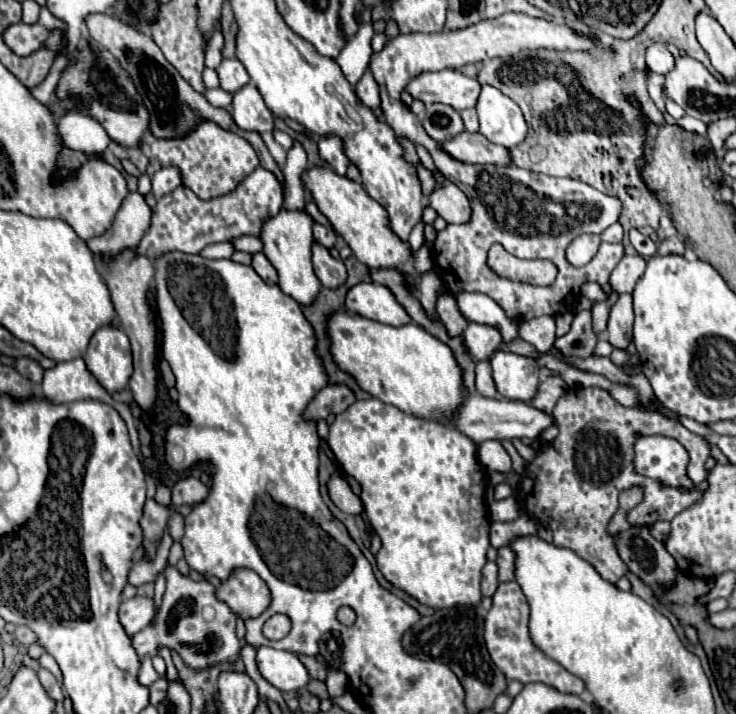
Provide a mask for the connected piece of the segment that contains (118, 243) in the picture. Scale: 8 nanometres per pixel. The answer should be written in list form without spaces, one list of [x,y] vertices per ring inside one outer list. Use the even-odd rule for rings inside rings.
[[[130,191],[124,197],[112,225],[102,235],[88,241],[90,251],[98,253],[98,249],[122,249],[122,245],[138,245],[150,227],[150,217],[152,207],[146,203],[144,195]]]

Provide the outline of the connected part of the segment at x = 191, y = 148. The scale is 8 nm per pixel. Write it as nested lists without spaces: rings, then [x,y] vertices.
[[[204,121],[190,137],[182,141],[152,141],[148,143],[148,167],[146,173],[152,177],[162,167],[180,167],[182,183],[190,187],[200,199],[214,199],[232,193],[240,181],[244,181],[256,167],[258,155],[248,141],[232,131],[224,131],[212,121]]]

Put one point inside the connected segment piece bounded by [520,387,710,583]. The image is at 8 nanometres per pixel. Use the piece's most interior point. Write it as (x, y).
(572, 487)

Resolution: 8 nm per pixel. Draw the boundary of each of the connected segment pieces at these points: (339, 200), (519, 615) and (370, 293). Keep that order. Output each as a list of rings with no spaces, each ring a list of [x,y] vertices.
[[[314,167],[304,173],[304,185],[312,193],[318,209],[328,217],[334,231],[348,243],[358,261],[370,269],[396,269],[412,259],[412,249],[408,241],[402,241],[390,227],[386,209],[374,201],[362,185],[330,173],[326,167]]]
[[[516,581],[510,583],[500,583],[498,593],[492,597],[492,609],[486,617],[484,625],[484,639],[488,653],[496,667],[506,675],[506,679],[516,679],[520,683],[530,683],[530,681],[542,681],[546,685],[556,687],[562,693],[576,693],[580,695],[584,691],[584,681],[578,679],[576,675],[570,675],[562,665],[556,661],[548,659],[532,641],[528,635],[528,615],[530,607],[528,601]]]
[[[360,283],[352,287],[346,297],[346,309],[392,327],[402,327],[412,321],[406,309],[396,301],[394,293],[388,287],[374,283]]]

